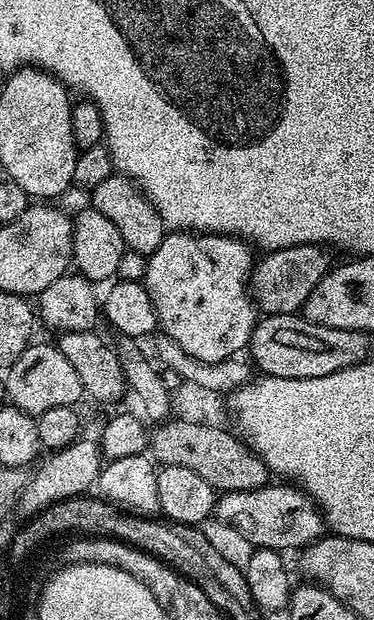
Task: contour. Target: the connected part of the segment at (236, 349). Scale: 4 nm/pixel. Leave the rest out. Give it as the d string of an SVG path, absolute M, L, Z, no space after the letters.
M173 230L165 234L162 245L147 256L148 264L142 282L150 293L150 301L154 301L159 330L166 332L190 357L217 363L239 356L247 348L258 318L258 308L246 286L254 266L252 254L254 251L249 244L232 235Z

